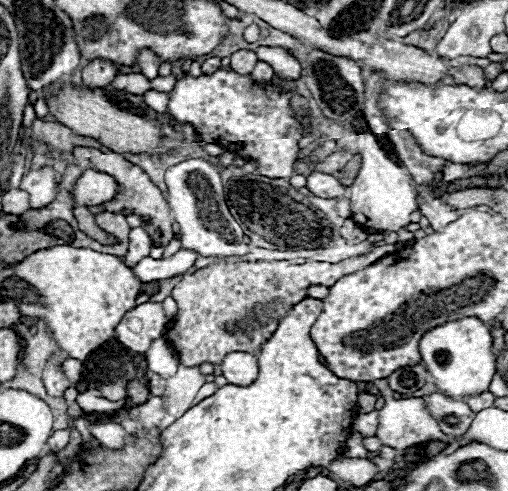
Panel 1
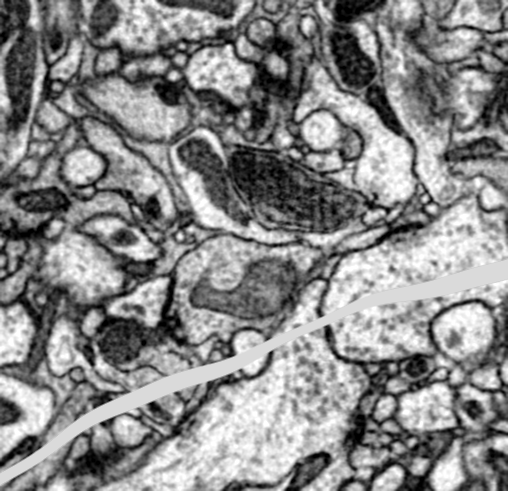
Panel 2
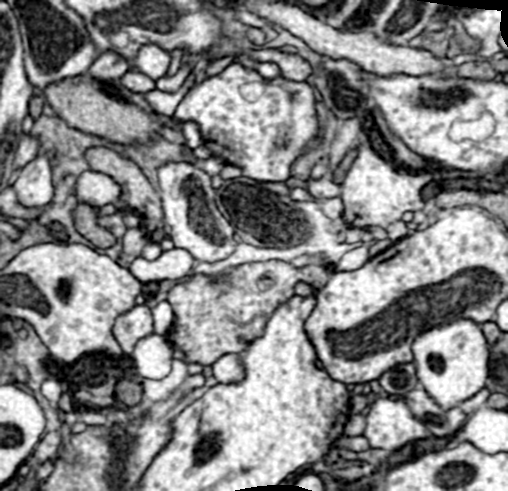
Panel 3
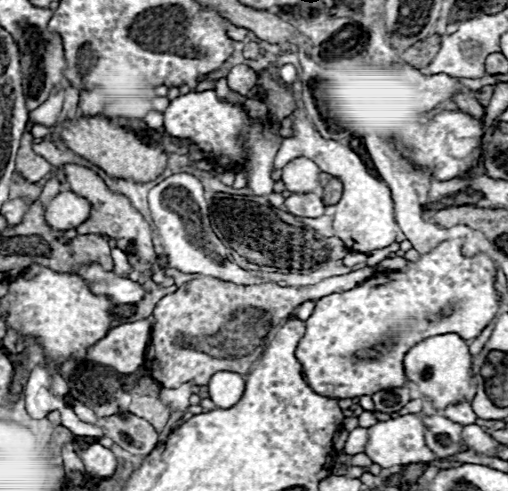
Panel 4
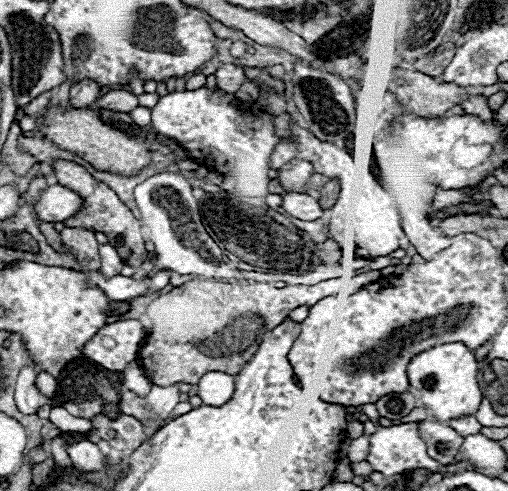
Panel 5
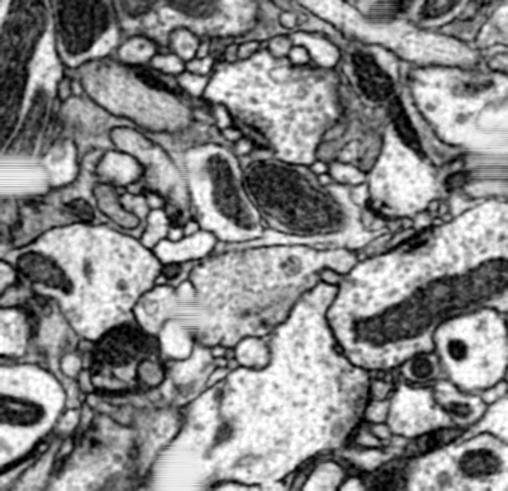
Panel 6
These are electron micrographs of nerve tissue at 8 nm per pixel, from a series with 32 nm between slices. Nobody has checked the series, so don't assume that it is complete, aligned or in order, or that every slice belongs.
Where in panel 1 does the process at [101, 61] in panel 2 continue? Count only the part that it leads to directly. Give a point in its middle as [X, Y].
[98, 75]

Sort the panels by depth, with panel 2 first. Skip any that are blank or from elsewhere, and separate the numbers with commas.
2, 4, 5, 1, 6, 3

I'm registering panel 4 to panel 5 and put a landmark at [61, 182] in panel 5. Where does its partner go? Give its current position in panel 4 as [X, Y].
[76, 188]

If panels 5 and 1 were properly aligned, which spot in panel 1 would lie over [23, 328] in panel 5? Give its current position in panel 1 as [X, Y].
[52, 312]

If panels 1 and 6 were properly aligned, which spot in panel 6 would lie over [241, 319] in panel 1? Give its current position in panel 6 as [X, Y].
[257, 303]

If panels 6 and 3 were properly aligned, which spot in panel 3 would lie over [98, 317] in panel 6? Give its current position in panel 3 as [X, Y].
[76, 338]

